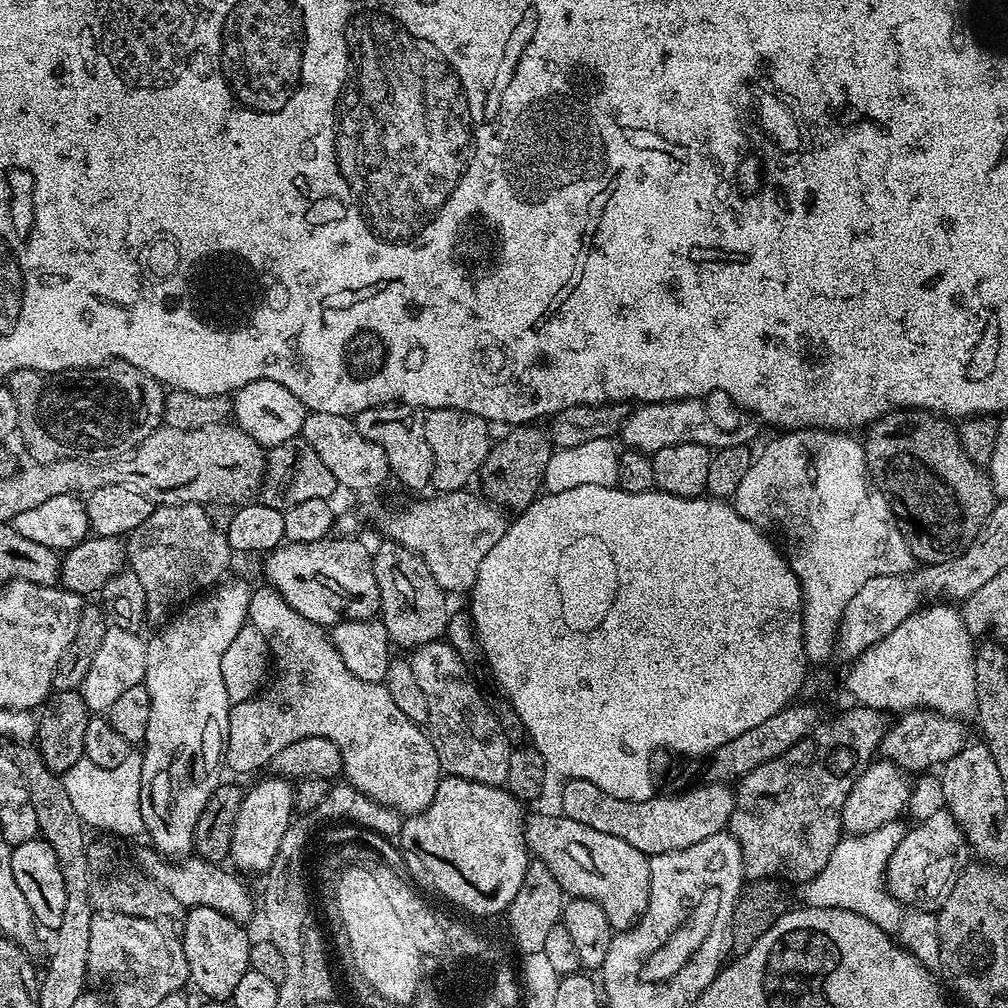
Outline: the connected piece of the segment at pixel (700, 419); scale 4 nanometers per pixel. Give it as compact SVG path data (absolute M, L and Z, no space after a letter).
M711 392L709 396L695 400L667 400L661 404L640 404L624 420L622 437L624 436L625 449L633 452L647 452L666 450L666 446L682 446L682 442L694 442L698 446L706 446L710 450L748 444L762 429L761 421L750 412L739 408L725 392Z

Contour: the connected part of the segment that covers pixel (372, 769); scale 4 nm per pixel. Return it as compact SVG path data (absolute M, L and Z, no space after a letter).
M257 587L252 593L248 619L258 634L266 638L274 675L267 687L251 700L229 707L223 763L227 767L229 764L236 772L252 772L263 764L264 767L271 765L274 754L278 754L278 750L286 750L286 746L290 746L290 742L298 742L298 738L330 738L344 759L342 776L347 783L398 813L424 812L442 779L438 754L427 731L421 725L410 722L410 718L398 710L384 684L371 684L362 682L362 678L354 678L332 645L331 635L321 625L310 622L310 618L302 618L302 614L298 614L298 610L294 610L276 588L263 587Z

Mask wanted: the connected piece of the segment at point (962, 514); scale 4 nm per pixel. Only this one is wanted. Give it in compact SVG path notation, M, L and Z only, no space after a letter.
M906 408L899 414L885 414L879 420L873 420L867 429L868 437L862 440L869 477L888 499L896 523L913 557L921 565L946 562L962 554L974 542L998 503L992 479L981 465L966 458L966 450L962 450L956 430L957 425L943 415L926 412L922 408Z

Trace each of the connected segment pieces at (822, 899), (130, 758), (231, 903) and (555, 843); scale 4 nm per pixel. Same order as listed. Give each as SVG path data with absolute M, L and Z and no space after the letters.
M893 822L878 826L878 830L870 830L861 836L845 835L838 842L838 846L834 846L834 854L830 854L826 866L822 866L822 874L803 885L803 903L809 908L837 908L862 914L862 918L874 922L874 926L882 931L895 934L906 908L889 894L884 875L890 856L894 854L894 850L898 850L898 844L904 837L906 828L902 825L903 823Z
M134 750L112 771L104 771L86 758L70 766L70 770L62 774L61 780L80 820L97 823L120 838L142 834L145 831L144 783L141 778L143 761L143 755Z
M155 850L147 851L142 853L140 858L138 857L139 867L146 875L165 887L170 894L174 894L185 910L209 908L226 914L226 918L234 918L242 925L249 923L248 919L252 916L252 896L240 886L235 871L227 872L227 867L202 860L195 854L179 862L173 862Z
M563 814L556 816L529 815L524 822L524 843L535 859L550 866L550 874L554 874L554 882L558 882L560 891L565 897L578 900L596 900L602 910L606 910L606 918L610 918L610 926L614 930L633 928L642 917L650 902L650 859L642 850L634 850L630 842L622 842L622 838L614 838L614 834L602 834L602 830L590 830L590 826L582 826L582 822L574 822L574 818Z

